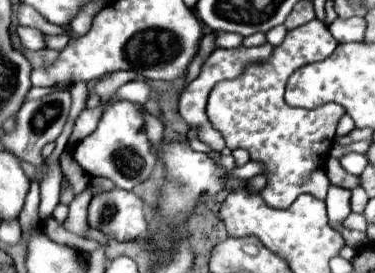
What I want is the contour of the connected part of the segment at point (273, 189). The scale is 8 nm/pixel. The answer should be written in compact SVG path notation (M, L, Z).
M313 19L297 29L287 31L285 41L273 49L273 57L261 65L249 65L241 77L221 81L213 87L207 103L207 117L211 125L223 133L229 149L247 149L251 161L263 165L267 185L261 197L269 207L287 209L301 193L325 199L329 179L325 177L325 161L335 141L335 129L345 113L337 103L325 103L317 109L289 107L283 99L287 79L303 65L323 61L337 47L329 29Z

